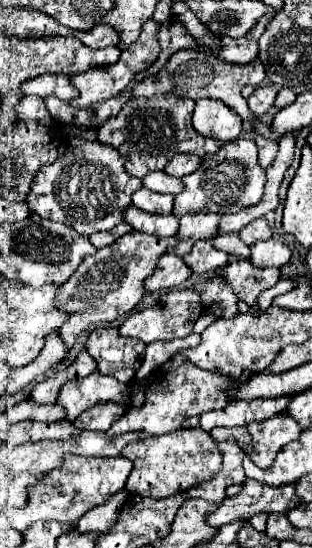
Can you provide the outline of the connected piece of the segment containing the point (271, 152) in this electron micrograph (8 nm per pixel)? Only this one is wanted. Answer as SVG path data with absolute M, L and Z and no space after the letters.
M255 134L253 136L253 142L257 144L259 148L259 162L263 168L269 166L269 162L275 160L277 156L277 150L279 150L279 142L277 140L269 140L269 138L263 138L261 134Z

